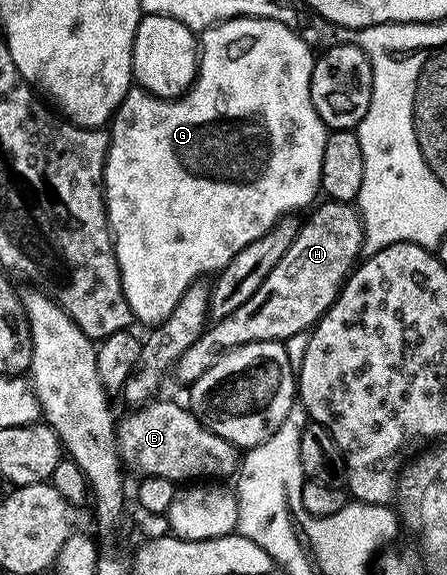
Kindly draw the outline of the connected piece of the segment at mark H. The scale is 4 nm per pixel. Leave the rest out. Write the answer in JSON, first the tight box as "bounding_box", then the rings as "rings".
{"bounding_box":[173,203,363,385],"rings":[[[321,203],[310,212],[312,215],[307,220],[300,222],[293,245],[289,245],[285,257],[273,265],[273,273],[261,281],[261,289],[257,289],[241,309],[233,309],[229,317],[214,320],[197,341],[181,353],[173,375],[184,385],[197,382],[224,353],[235,347],[257,341],[288,341],[294,335],[310,332],[323,318],[363,251],[363,221],[350,203]]]}

